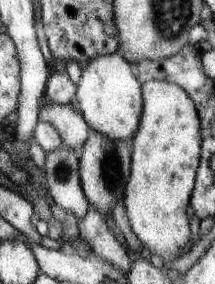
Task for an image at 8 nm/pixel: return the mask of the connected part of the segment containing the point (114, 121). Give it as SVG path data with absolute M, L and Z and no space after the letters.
M118 52L89 61L77 86L77 107L91 131L114 142L131 142L143 111L141 84L138 81L132 74L130 63Z

